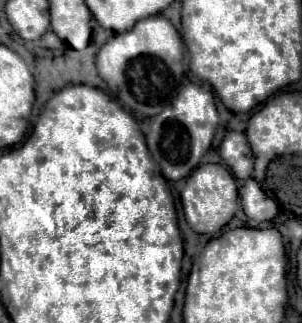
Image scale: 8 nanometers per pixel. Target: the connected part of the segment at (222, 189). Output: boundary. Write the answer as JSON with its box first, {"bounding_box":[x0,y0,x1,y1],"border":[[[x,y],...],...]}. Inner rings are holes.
{"bounding_box":[181,164,239,234],"border":[[[203,164],[189,178],[181,192],[181,202],[185,210],[187,224],[199,234],[219,232],[235,214],[239,204],[238,189],[231,172],[221,164]]]}

